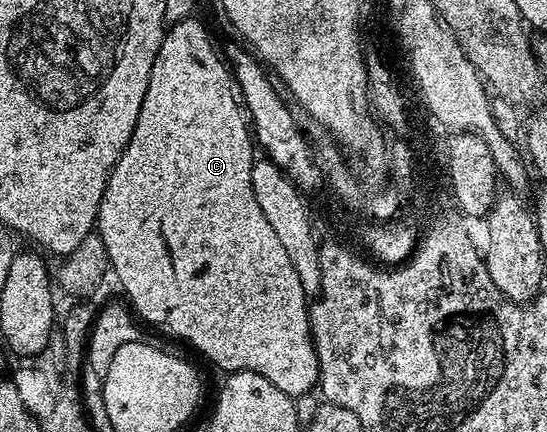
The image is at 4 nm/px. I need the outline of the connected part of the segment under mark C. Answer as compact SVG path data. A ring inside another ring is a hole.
M197 18L181 20L172 25L161 39L157 57L151 66L147 94L139 110L139 122L119 162L109 171L109 181L105 187L103 202L99 206L95 232L101 237L107 250L112 275L117 275L117 280L125 291L124 299L146 325L162 324L171 335L186 340L195 351L202 352L215 367L222 368L222 373L254 372L267 378L267 382L279 386L283 394L296 398L318 387L319 362L317 352L313 349L313 335L309 329L309 304L303 286L299 286L299 274L295 274L295 266L291 266L291 258L287 258L287 250L283 250L275 230L271 230L271 222L267 222L263 209L255 199L255 190L251 190L251 170L255 159L253 150L255 151L255 144L251 139L251 128L239 103L234 79L226 61L219 55L218 49L217 52L213 49L208 30Z

